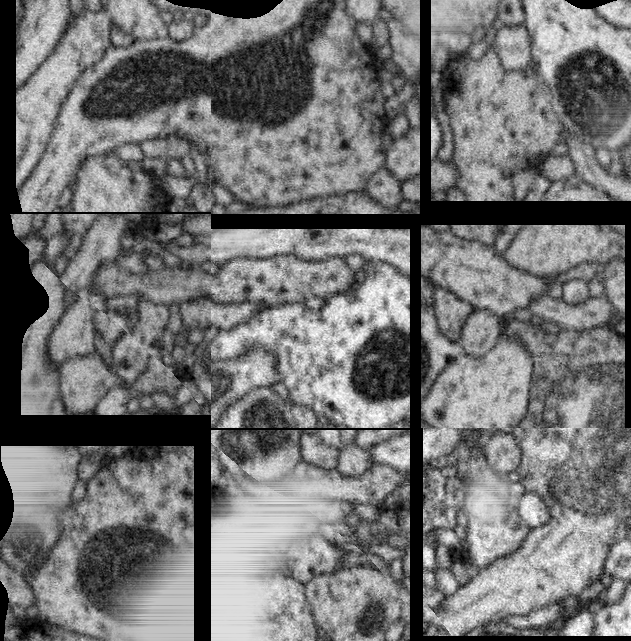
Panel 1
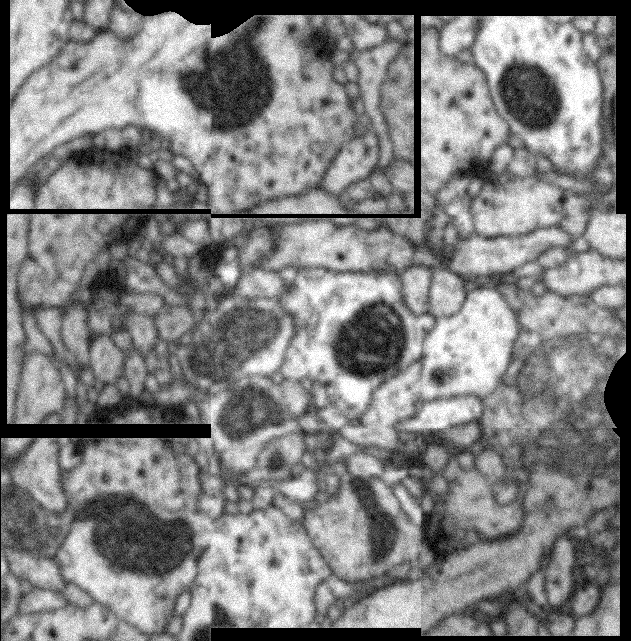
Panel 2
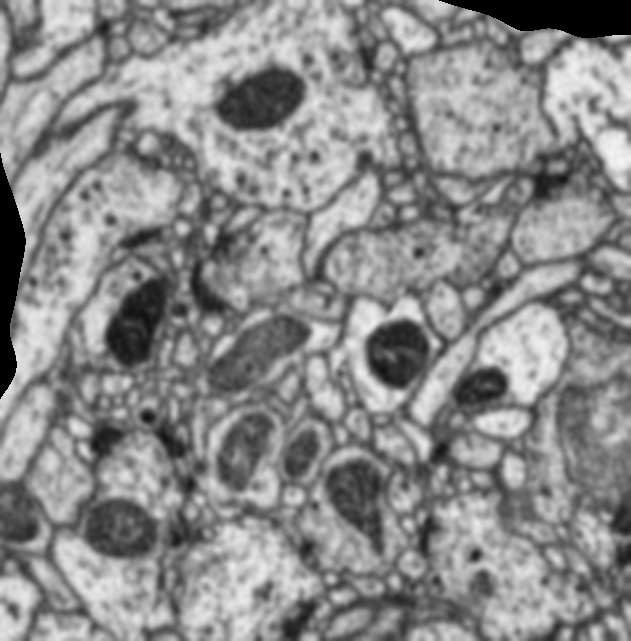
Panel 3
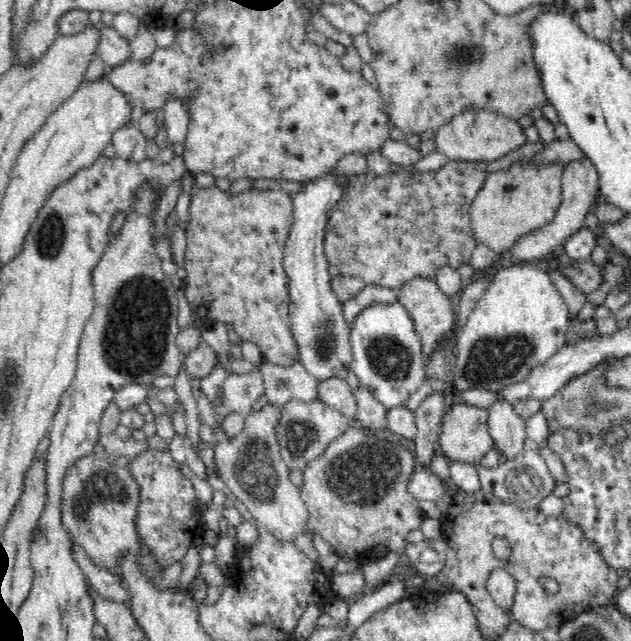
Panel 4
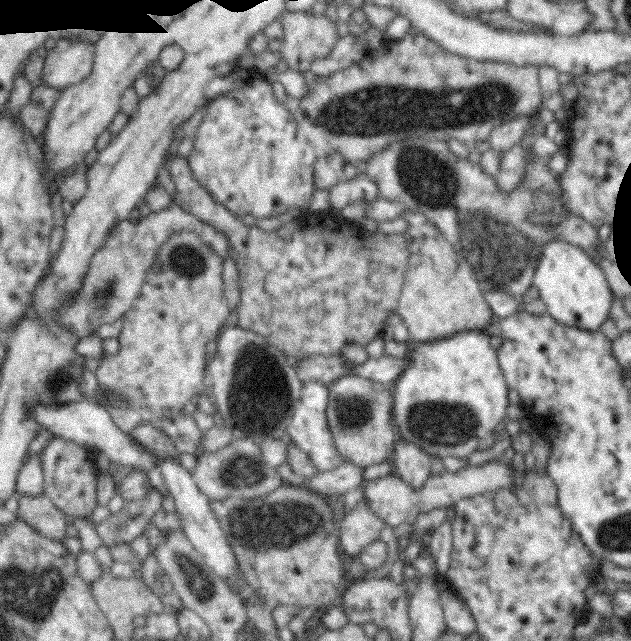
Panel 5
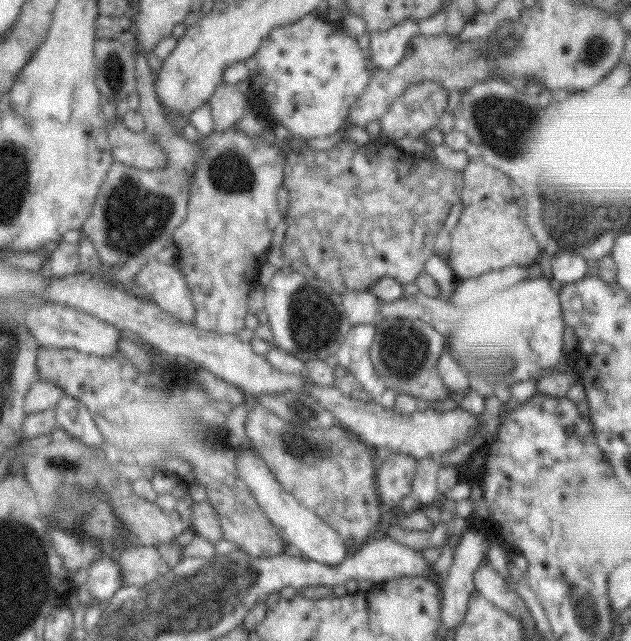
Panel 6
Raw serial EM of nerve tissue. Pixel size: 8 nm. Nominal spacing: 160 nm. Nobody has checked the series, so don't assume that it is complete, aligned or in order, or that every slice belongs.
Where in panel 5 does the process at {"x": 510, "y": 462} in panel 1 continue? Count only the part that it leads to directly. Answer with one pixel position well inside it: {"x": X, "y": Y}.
{"x": 359, "y": 527}

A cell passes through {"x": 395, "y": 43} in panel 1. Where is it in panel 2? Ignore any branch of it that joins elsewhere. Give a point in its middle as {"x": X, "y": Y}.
{"x": 365, "y": 36}

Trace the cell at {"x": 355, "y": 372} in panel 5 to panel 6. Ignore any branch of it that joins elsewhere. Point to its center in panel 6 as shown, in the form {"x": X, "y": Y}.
{"x": 468, "y": 293}

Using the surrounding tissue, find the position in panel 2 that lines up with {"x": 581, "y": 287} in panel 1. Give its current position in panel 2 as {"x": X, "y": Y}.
{"x": 553, "y": 244}

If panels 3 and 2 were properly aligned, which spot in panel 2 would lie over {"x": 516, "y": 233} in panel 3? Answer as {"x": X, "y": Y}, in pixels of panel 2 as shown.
{"x": 472, "y": 220}

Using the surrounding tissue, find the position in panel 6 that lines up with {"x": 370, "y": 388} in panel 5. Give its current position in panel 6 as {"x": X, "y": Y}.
{"x": 421, "y": 321}

